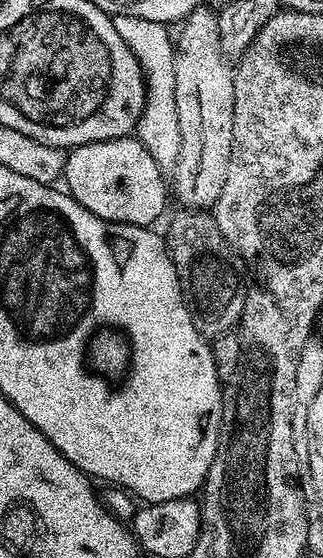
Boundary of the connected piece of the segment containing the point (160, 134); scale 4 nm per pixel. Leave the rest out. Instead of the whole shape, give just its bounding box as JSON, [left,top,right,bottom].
[114,22,180,170]

